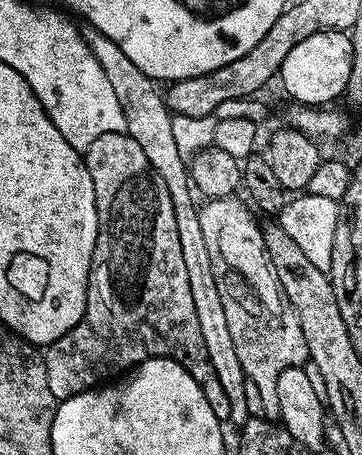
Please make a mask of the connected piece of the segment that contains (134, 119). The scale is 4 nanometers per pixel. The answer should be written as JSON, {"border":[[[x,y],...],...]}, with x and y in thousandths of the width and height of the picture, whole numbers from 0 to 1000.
{"border":[[[232,55],[224,66],[229,86],[246,97],[257,123],[268,123],[268,141],[290,149],[290,169],[301,174],[301,185],[312,191],[312,202],[323,209],[323,220],[334,220],[334,246],[345,246],[345,273],[351,295],[367,308],[378,308],[390,334],[401,334],[401,345],[412,352],[420,374],[436,385],[442,400],[467,413],[467,431],[478,440],[478,466],[489,484],[489,519],[500,527],[500,563],[511,563],[511,598],[522,604],[522,642],[533,642],[533,677],[544,677],[544,703],[555,712],[555,747],[566,747],[572,778],[583,787],[588,809],[599,818],[602,855],[610,866],[633,870],[633,897],[638,899],[635,925],[669,932],[682,925],[688,903],[682,903],[682,857],[688,866],[688,842],[671,826],[666,796],[655,791],[655,774],[644,765],[644,738],[633,738],[633,712],[622,712],[622,675],[610,668],[610,642],[599,642],[599,615],[588,615],[588,580],[577,571],[577,545],[566,545],[566,519],[555,512],[555,484],[550,481],[550,453],[528,437],[533,411],[522,389],[522,365],[506,347],[500,334],[489,330],[486,305],[478,299],[472,270],[475,244],[461,237],[459,213],[445,204],[442,182],[425,171],[401,167],[345,114],[301,79],[290,79],[268,62]]]}

